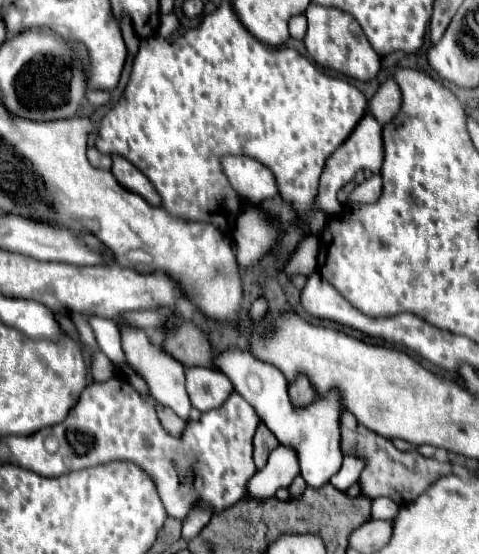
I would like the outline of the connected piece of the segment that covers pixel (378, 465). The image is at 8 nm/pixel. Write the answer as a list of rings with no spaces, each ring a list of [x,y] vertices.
[[[341,411],[341,451],[343,451],[343,455],[357,455],[359,459],[363,459],[365,469],[359,479],[363,495],[367,495],[367,497],[387,495],[401,507],[415,501],[427,487],[433,485],[435,479],[453,473],[453,467],[449,461],[423,457],[417,453],[415,447],[407,453],[401,453],[399,449],[395,449],[395,445],[391,441],[385,441],[377,433],[365,429],[361,423],[357,423],[349,411]]]

